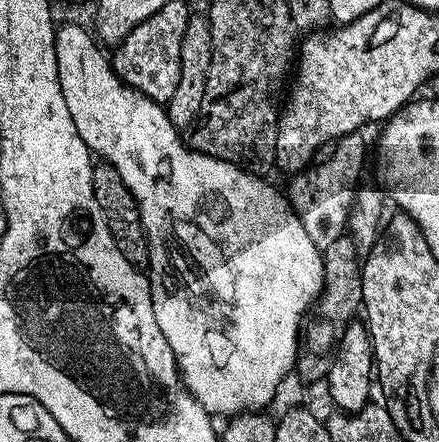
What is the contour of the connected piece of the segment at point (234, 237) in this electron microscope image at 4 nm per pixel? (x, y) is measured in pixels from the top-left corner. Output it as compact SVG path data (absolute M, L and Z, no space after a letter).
M59 23L57 25L54 33L54 53L60 90L64 94L64 102L68 102L71 108L72 122L76 122L76 130L80 138L89 146L95 157L110 164L116 170L116 174L124 178L124 186L128 186L128 190L136 198L142 225L146 231L146 241L150 247L148 279L152 294L152 310L156 314L156 326L160 326L164 338L168 338L168 346L172 346L174 351L181 383L186 391L196 398L196 402L204 406L204 410L214 418L219 418L218 416L233 418L241 416L243 412L257 412L265 409L272 404L280 380L289 372L295 371L304 317L313 309L318 297L322 295L324 286L322 252L313 245L312 239L307 237L308 233L304 230L302 221L299 220L297 213L291 211L290 201L283 199L281 195L274 196L274 188L266 181L266 178L253 171L247 171L245 167L235 168L232 162L203 152L196 152L187 147L183 137L182 140L178 137L181 136L179 129L175 128L170 120L167 109L156 101L149 100L143 92L123 84L108 56L98 52L99 45L95 37L91 33L90 36L78 24Z

